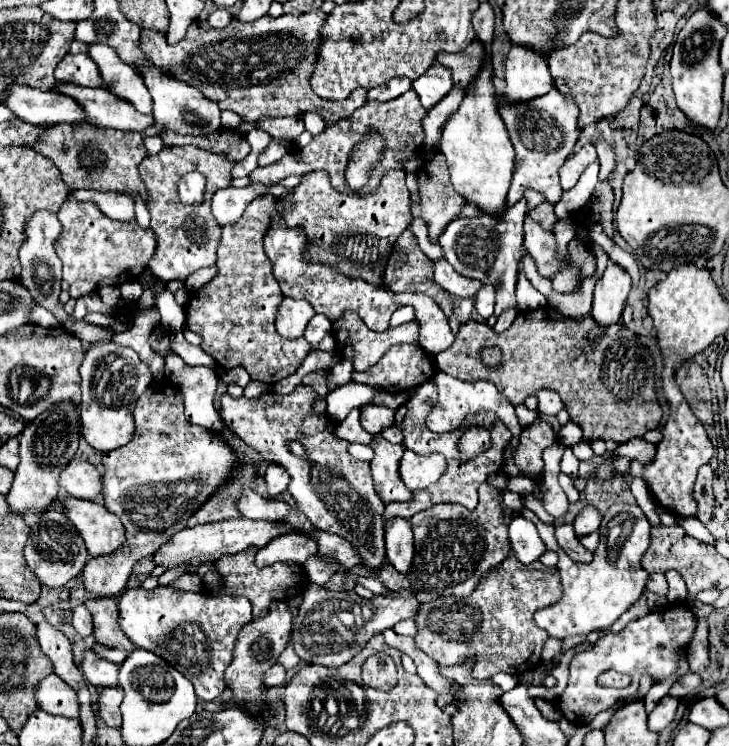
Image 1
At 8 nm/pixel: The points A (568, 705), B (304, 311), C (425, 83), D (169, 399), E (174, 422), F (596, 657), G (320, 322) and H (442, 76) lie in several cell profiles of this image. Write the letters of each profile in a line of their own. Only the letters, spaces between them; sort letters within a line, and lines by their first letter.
A F
B
C H
D E
G

